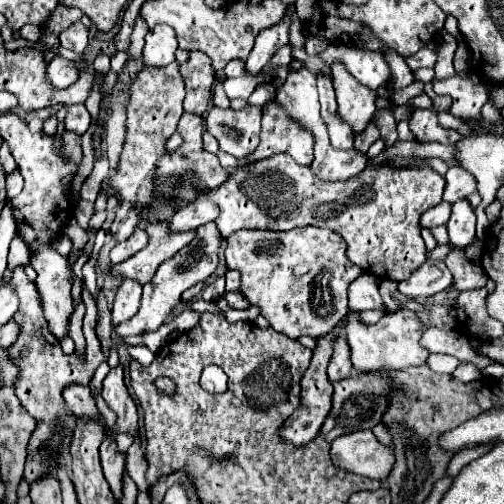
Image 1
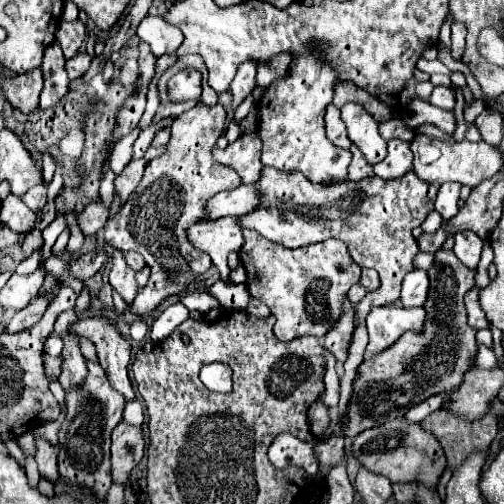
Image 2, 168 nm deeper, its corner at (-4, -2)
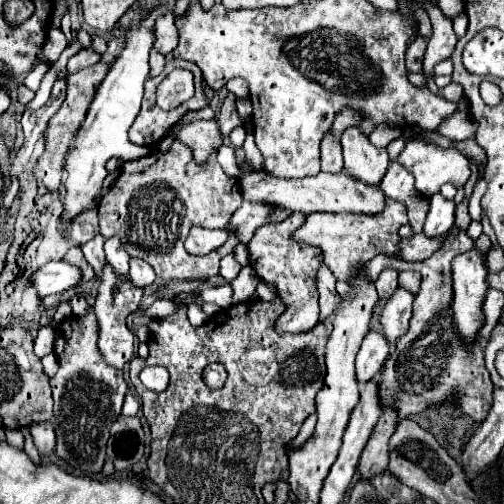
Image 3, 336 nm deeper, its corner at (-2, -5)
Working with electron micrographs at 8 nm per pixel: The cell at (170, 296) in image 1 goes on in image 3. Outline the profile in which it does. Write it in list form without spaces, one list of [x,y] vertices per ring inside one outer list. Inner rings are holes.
[[[174,140],[170,150],[166,152],[152,152],[140,160],[134,162],[124,162],[120,168],[120,176],[112,184],[110,192],[102,198],[100,202],[100,234],[104,240],[118,236],[120,242],[124,242],[124,250],[128,250],[130,256],[142,258],[148,262],[156,276],[162,280],[206,280],[210,276],[216,276],[220,270],[220,260],[234,250],[234,240],[228,240],[224,246],[218,250],[212,250],[206,256],[192,256],[184,248],[186,236],[192,226],[202,226],[202,228],[224,228],[234,214],[234,210],[242,204],[240,198],[240,186],[238,180],[228,176],[222,166],[216,160],[216,150],[214,154],[204,162],[198,164],[194,160],[192,148],[182,144],[180,140]]]

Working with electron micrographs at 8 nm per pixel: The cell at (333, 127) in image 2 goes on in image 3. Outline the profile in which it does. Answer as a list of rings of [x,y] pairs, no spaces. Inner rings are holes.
[[[324,136],[322,140],[322,170],[324,172],[340,172],[344,166],[340,154],[340,140],[332,136]]]

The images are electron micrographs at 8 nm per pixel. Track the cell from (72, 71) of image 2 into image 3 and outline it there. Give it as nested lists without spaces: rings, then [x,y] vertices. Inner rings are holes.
[[[82,48],[78,54],[74,54],[68,60],[68,74],[76,74],[76,70],[94,66],[98,60],[100,60],[100,54],[98,52],[94,52],[92,48]]]

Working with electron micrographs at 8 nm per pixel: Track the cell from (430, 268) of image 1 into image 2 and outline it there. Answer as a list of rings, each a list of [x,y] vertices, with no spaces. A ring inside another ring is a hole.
[[[410,271],[402,283],[400,301],[404,307],[422,307],[428,295],[428,275],[426,271]]]

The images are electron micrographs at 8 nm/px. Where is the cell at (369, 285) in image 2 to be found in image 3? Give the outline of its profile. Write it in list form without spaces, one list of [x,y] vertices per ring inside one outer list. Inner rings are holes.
[[[464,200],[456,206],[456,230],[446,238],[444,246],[428,260],[408,264],[404,260],[380,254],[365,265],[365,272],[372,282],[388,267],[398,272],[418,270],[422,274],[422,286],[418,290],[418,300],[414,302],[410,328],[404,336],[398,338],[394,352],[382,366],[380,404],[384,410],[386,404],[392,400],[398,412],[398,422],[412,414],[440,406],[448,398],[454,398],[458,410],[472,420],[482,422],[488,416],[494,384],[484,366],[484,352],[478,342],[476,346],[472,346],[472,350],[468,350],[468,346],[460,346],[460,340],[456,338],[456,326],[452,326],[452,258],[466,250],[472,250],[474,242],[466,234],[470,220],[472,218],[468,214],[468,200]]]

